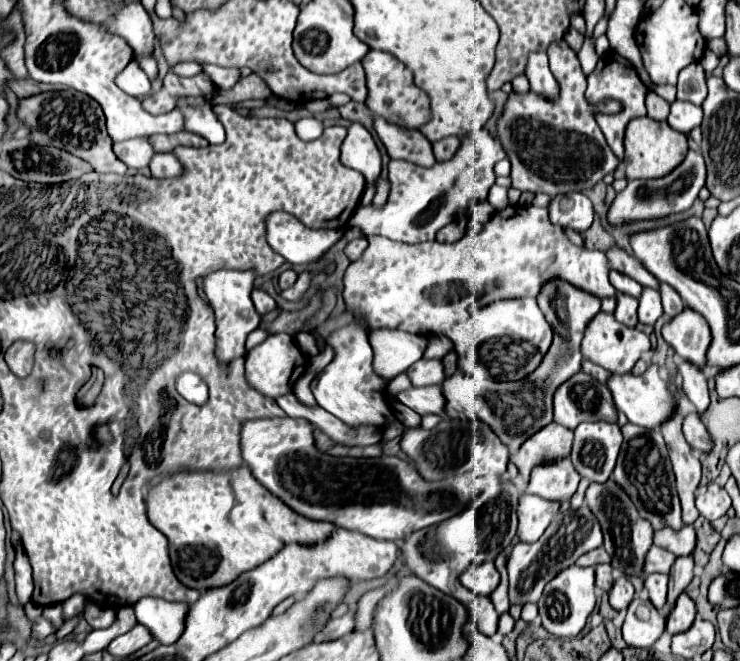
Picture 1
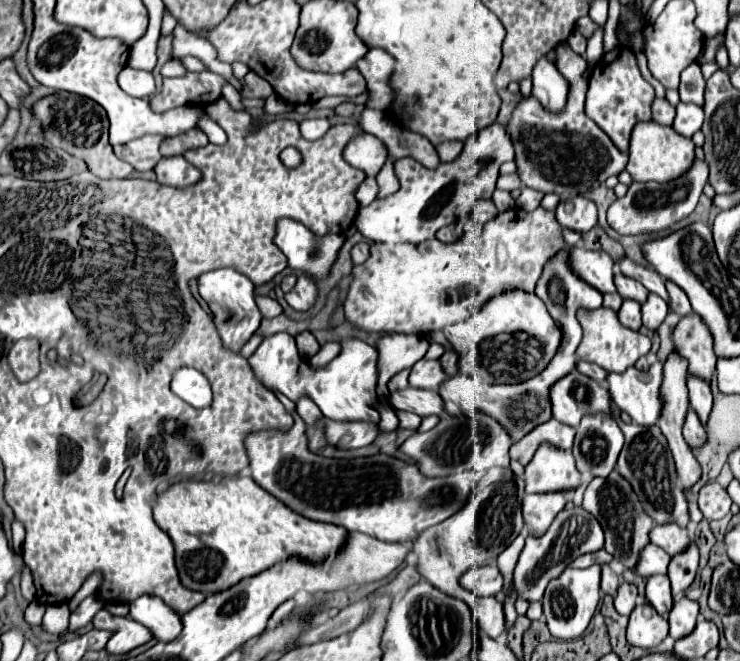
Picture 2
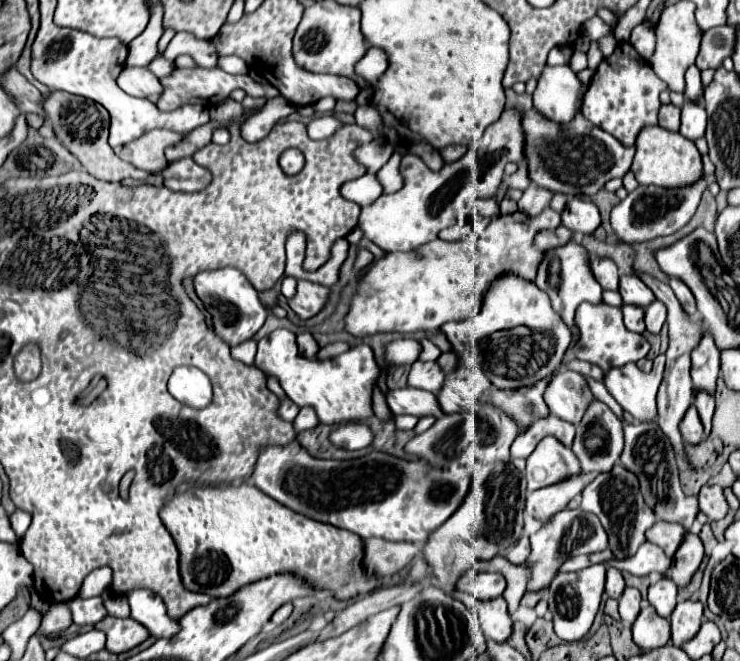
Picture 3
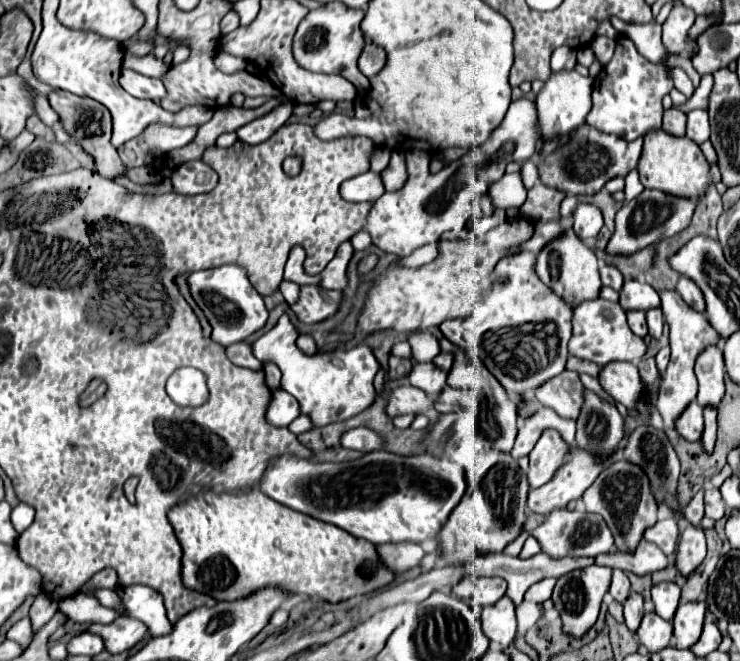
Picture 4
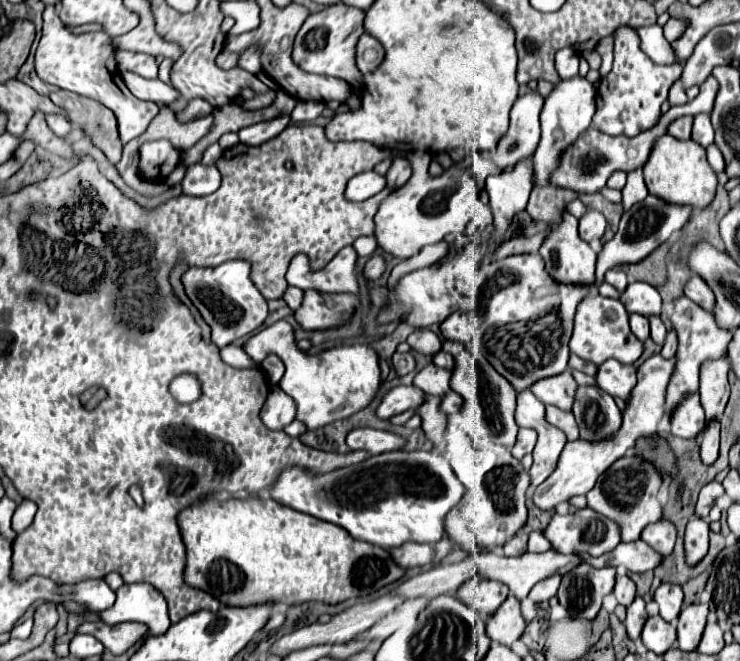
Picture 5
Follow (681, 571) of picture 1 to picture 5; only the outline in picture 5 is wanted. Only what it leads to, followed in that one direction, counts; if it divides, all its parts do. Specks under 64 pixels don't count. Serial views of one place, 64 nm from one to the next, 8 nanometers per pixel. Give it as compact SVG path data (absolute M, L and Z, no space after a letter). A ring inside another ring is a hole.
M692 518L686 526L684 534L684 558L688 566L698 564L708 552L708 522L700 518Z

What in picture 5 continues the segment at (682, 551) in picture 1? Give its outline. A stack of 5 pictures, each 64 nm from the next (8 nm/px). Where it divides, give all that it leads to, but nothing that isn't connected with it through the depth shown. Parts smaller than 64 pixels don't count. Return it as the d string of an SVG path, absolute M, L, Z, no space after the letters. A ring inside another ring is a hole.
M658 520L656 524L650 524L648 528L644 528L640 538L652 548L656 548L656 552L660 552L662 556L668 556L674 550L676 526L670 520Z

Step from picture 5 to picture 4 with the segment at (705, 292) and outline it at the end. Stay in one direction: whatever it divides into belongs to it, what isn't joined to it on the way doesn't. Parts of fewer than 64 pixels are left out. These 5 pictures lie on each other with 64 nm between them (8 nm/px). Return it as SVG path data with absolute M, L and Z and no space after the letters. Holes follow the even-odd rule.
M684 276L678 278L678 282L676 282L676 292L682 296L682 300L684 300L692 310L704 312L704 300L702 300L702 296L700 296L700 290L698 290L690 280L686 280Z

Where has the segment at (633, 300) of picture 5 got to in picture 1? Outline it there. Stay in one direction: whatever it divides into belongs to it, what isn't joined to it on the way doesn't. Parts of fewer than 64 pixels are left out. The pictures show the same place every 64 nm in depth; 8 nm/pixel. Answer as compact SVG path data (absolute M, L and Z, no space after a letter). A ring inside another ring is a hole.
M610 270L610 282L612 282L612 286L618 290L618 292L624 292L624 294L628 294L628 296L640 296L640 284L634 280L634 278L630 278L630 276L626 276L626 274L622 274L622 272L616 272L616 270Z

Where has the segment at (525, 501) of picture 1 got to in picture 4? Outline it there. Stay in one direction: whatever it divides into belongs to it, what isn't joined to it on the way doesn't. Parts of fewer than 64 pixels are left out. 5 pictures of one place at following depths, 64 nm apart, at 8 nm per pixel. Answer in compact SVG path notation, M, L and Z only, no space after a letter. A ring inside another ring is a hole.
M572 446L572 460L556 472L556 476L528 494L528 510L548 516L556 508L564 508L570 500L578 500L584 490L596 480L606 464L588 452L580 452Z

